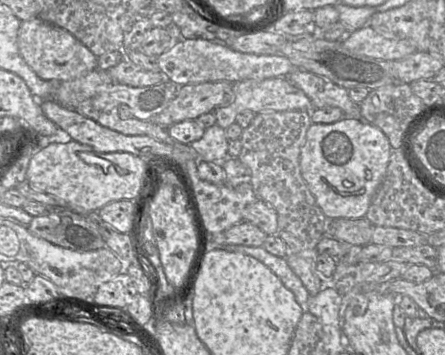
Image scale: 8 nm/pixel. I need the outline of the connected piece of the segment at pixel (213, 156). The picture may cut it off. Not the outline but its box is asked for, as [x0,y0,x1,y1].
[190,124,228,163]

